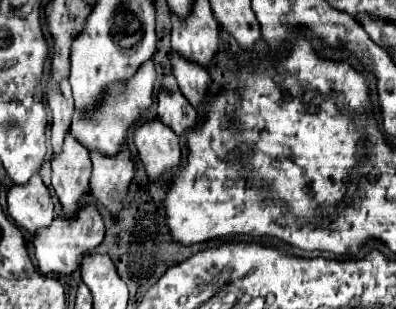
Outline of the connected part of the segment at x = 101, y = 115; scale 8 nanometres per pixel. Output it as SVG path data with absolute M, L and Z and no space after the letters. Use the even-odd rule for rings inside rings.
M148 60L138 68L138 72L126 80L126 84L114 84L114 88L106 88L106 104L94 112L94 116L82 116L82 112L74 110L74 120L70 124L72 134L84 144L88 150L98 150L102 154L114 154L120 150L120 144L126 140L128 128L140 118L140 114L152 104L152 90L154 90L156 70L154 62Z

